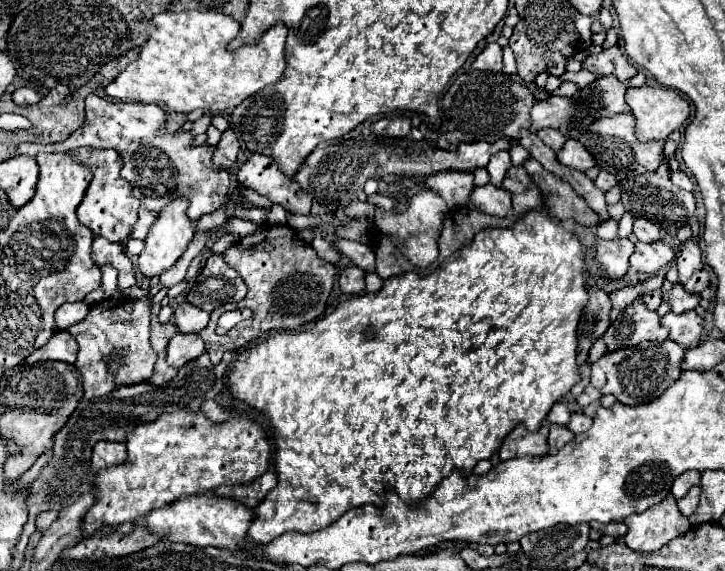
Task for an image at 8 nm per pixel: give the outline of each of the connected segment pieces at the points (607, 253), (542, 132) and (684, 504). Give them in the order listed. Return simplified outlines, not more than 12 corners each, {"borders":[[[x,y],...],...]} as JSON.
{"borders":[[[628,237],[596,239],[596,259],[610,279],[630,269],[634,243]],[[538,129],[536,135],[554,151],[566,141],[566,135],[554,129]],[[694,485],[678,499],[682,515],[690,517],[698,509],[702,487]]]}

